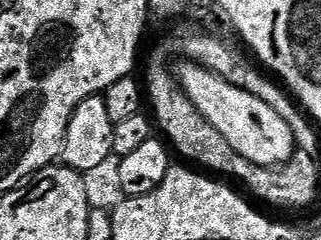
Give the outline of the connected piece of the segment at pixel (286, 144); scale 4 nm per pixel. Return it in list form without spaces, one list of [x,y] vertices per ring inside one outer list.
[[[188,60],[180,67],[175,67],[176,81],[179,82],[184,95],[198,108],[198,112],[218,132],[222,132],[222,140],[238,152],[246,160],[259,166],[280,166],[292,158],[296,149],[296,141],[290,132],[290,124],[286,124],[278,113],[274,112],[263,100],[228,83],[220,75],[201,66],[196,60]]]

